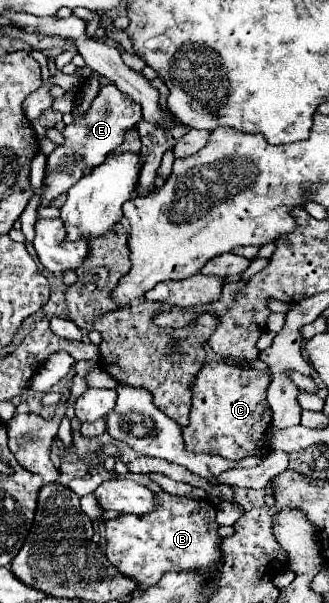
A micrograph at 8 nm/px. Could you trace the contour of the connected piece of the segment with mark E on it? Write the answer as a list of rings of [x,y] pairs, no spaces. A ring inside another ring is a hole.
[[[111,83],[103,85],[97,97],[93,99],[93,105],[89,105],[89,109],[85,111],[85,117],[79,117],[71,125],[65,125],[63,129],[65,141],[47,155],[43,187],[35,191],[41,197],[39,207],[49,207],[53,199],[57,199],[61,193],[67,193],[67,189],[83,177],[85,169],[101,165],[107,153],[117,149],[123,143],[123,135],[129,129],[135,129],[139,121],[141,121],[141,105],[129,101],[129,97],[121,95],[121,91],[117,91],[117,87],[113,87]]]

